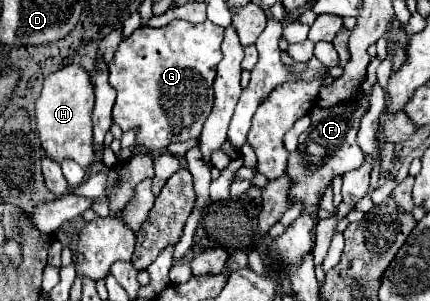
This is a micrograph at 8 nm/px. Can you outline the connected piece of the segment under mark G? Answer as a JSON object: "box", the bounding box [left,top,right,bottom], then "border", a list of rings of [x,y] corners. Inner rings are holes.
{"box":[109,21,223,149],"border":[[[171,21],[165,27],[139,27],[133,35],[121,41],[115,51],[113,61],[109,63],[109,83],[117,91],[117,101],[113,107],[113,121],[123,129],[133,129],[137,133],[137,143],[145,149],[165,149],[173,141],[199,139],[205,119],[213,107],[213,79],[215,67],[221,61],[221,35],[223,27],[205,23],[189,23],[189,21]]]}

